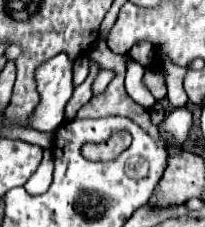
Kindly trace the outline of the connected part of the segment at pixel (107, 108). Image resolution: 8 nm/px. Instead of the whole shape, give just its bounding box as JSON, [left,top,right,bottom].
[78,56,160,138]

